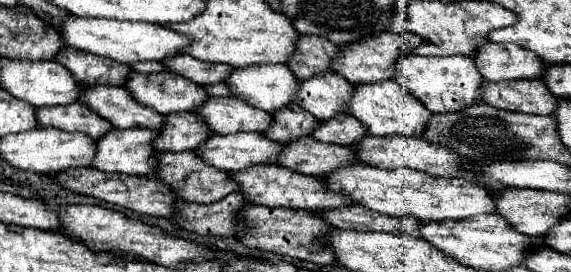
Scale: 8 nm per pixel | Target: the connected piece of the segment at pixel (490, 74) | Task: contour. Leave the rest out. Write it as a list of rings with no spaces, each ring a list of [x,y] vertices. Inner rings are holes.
[[[482,43],[474,51],[476,69],[488,81],[514,81],[514,79],[538,79],[544,63],[514,43]]]

